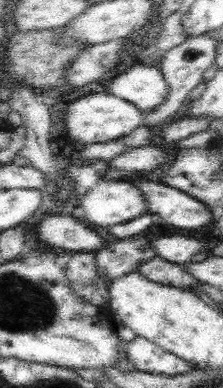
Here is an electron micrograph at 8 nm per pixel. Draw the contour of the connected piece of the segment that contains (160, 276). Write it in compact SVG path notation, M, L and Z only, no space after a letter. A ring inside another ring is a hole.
M157 256L137 264L135 271L149 279L149 281L159 283L160 285L189 289L199 288L200 284L181 265L167 262Z

